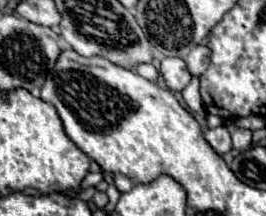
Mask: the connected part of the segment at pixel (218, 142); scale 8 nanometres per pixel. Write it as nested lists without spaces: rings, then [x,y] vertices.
[[[218,126],[218,128],[208,128],[204,132],[208,144],[218,152],[218,154],[226,154],[232,150],[232,140],[230,140],[230,134],[226,130],[226,126]]]

